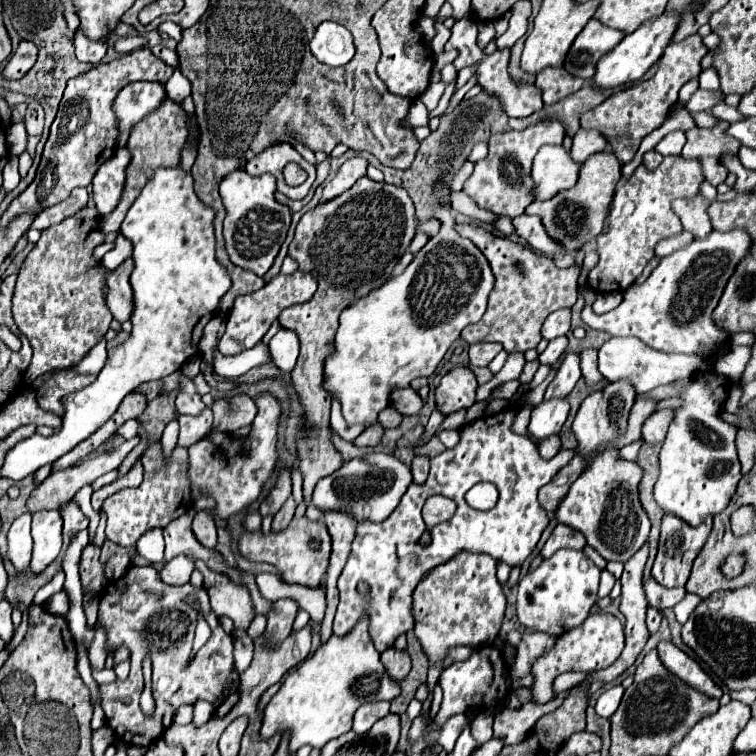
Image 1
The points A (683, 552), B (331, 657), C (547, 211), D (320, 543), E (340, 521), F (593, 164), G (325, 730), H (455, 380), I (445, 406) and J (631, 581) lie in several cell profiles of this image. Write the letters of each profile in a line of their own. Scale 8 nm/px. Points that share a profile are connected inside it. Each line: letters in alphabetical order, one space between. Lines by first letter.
A
B G
C F
D
E
H I
J

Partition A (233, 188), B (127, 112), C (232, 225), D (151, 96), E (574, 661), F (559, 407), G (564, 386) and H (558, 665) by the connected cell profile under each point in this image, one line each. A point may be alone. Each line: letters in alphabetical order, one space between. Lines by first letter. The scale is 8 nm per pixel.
A C
B D
E H
F
G

